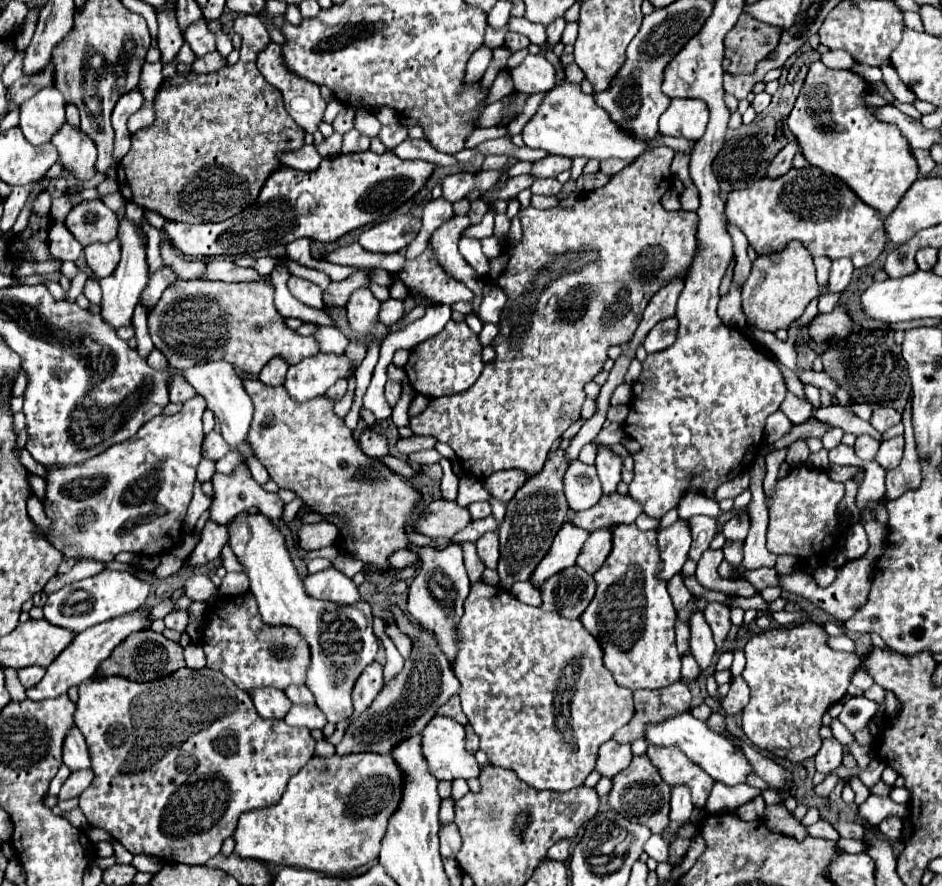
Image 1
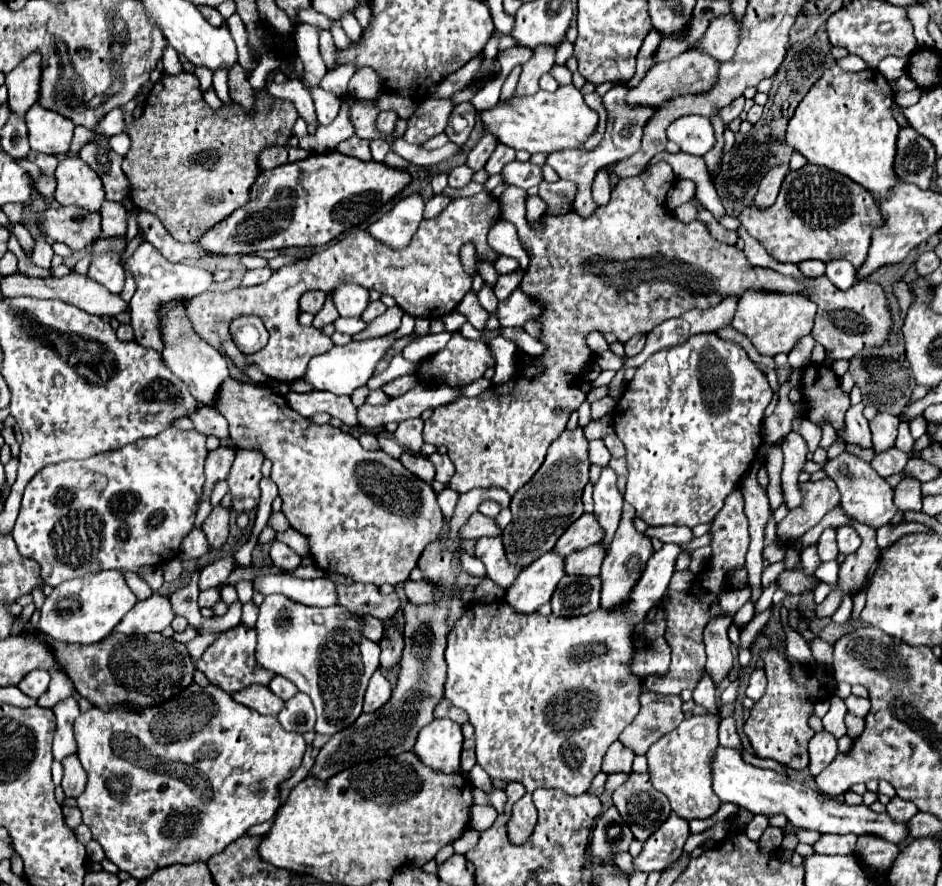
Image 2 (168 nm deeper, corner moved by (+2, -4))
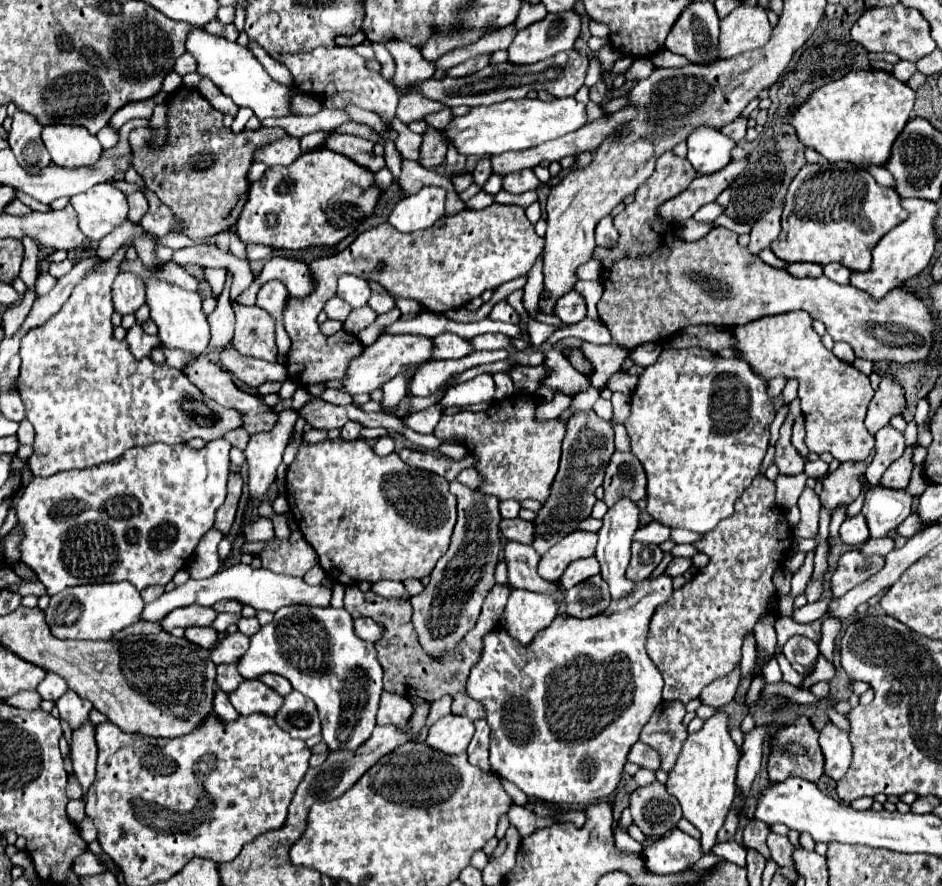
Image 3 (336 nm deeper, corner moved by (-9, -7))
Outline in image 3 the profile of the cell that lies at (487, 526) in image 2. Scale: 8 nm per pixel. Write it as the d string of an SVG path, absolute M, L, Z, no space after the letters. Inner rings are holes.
M515 517L515 519L503 519L499 527L501 527L503 537L507 537L509 541L531 543L535 537L535 521L523 521Z

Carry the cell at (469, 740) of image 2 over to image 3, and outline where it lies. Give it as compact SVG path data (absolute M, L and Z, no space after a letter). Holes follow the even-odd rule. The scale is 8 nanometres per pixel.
M485 719L475 721L475 735L469 743L469 761L475 767L489 769L489 725Z

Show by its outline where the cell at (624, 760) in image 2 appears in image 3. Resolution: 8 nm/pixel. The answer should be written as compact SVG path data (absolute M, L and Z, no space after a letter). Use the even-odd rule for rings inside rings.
M637 741L629 753L629 761L631 763L637 763L645 769L653 769L657 771L659 769L659 753L655 753L655 749L651 749L649 745Z

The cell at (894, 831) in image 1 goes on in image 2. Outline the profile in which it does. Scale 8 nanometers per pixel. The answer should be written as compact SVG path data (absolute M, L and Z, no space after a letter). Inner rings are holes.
M892 798L886 806L888 810L888 816L894 820L894 822L908 822L916 812L918 808L912 804L912 802L904 802L902 798Z

